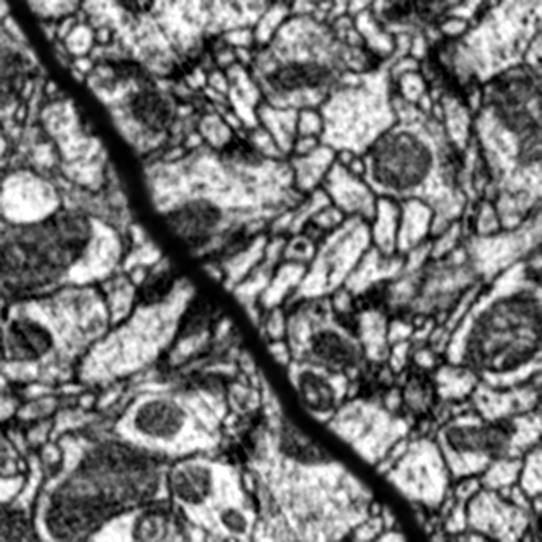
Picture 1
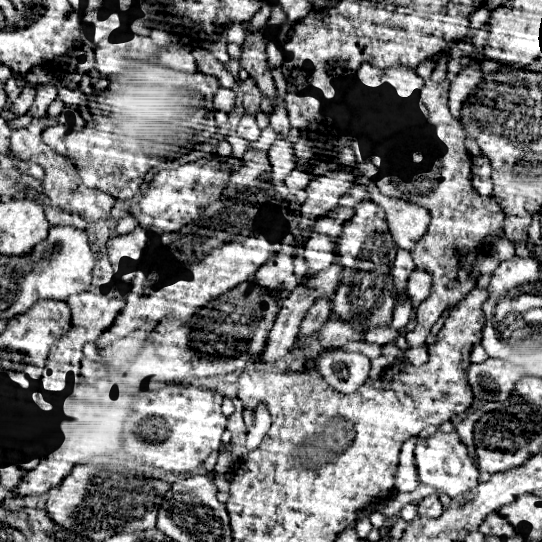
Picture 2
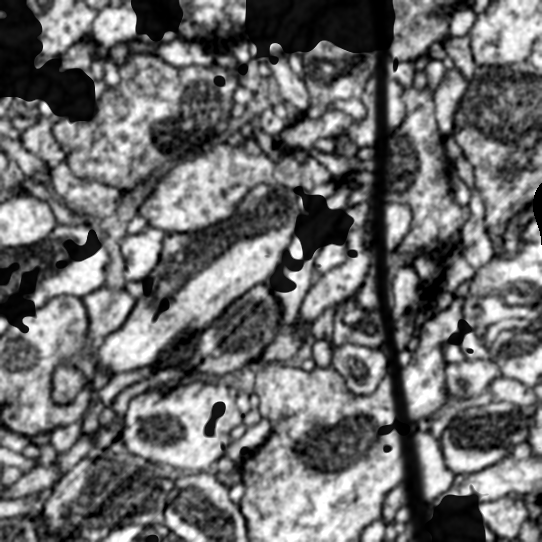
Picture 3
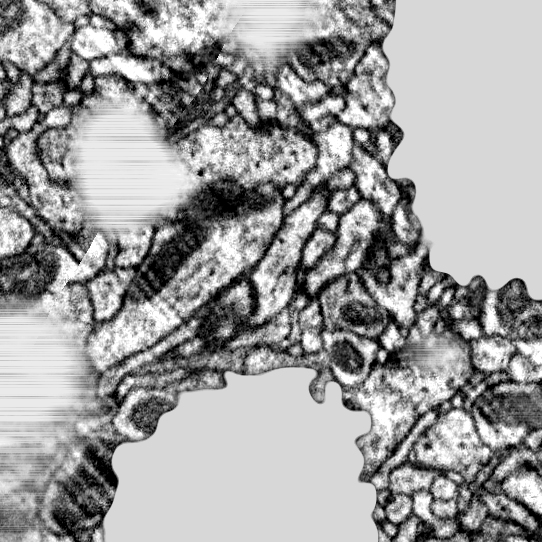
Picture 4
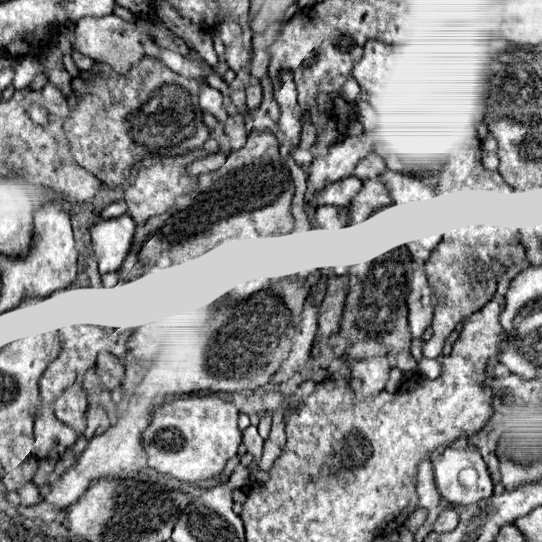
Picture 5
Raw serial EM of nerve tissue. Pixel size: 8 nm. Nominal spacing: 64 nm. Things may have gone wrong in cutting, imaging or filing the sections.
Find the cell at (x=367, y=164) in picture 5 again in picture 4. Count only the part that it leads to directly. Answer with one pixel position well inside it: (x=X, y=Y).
(x=345, y=179)

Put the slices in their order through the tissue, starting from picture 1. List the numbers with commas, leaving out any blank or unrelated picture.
1, 4, 3, 2, 5

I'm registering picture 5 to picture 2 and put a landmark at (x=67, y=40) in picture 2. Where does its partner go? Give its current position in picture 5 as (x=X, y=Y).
(x=48, y=12)

